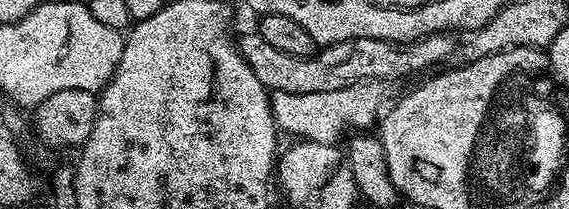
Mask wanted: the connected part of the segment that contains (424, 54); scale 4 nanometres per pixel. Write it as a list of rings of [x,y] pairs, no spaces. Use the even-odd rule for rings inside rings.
[[[250,29],[242,36],[237,36],[238,52],[248,61],[252,73],[273,93],[328,93],[328,89],[344,89],[348,85],[402,79],[425,67],[432,67],[453,56],[456,51],[455,36],[448,31],[432,33],[416,41],[380,41],[376,37],[356,37],[352,41],[340,41],[331,47],[322,47],[317,53],[308,57],[292,57],[280,53],[276,45],[268,45],[257,30]]]

